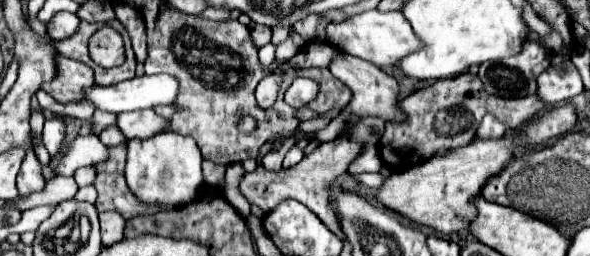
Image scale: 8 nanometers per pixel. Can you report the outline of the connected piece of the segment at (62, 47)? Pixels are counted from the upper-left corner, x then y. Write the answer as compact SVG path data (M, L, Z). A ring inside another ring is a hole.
M85 23L81 25L81 29L77 29L77 33L73 33L73 37L67 37L65 41L53 41L53 47L57 53L75 59L75 61L83 61L89 67L93 67L93 61L89 59L87 53L87 41L89 41L89 29L83 29Z

